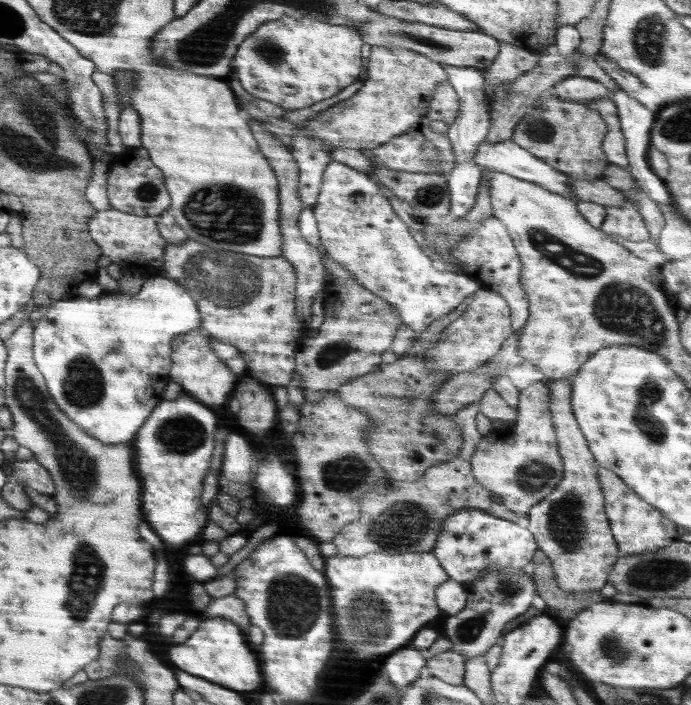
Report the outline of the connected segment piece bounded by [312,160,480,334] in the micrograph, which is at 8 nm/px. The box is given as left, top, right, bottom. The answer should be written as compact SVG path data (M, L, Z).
M330 160L312 212L327 256L340 264L359 286L394 308L403 324L416 334L424 333L434 320L448 315L480 289L466 274L439 267L392 209L378 185L347 164Z

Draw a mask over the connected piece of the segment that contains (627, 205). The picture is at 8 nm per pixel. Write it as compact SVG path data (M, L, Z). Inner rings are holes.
M626 195L618 207L606 207L606 217L599 229L607 235L618 235L632 242L642 242L650 238L642 215L636 209L634 201Z

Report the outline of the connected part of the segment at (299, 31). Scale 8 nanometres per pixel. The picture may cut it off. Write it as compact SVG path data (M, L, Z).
M282 16L278 20L268 20L260 24L242 44L230 63L232 71L238 77L242 88L260 100L268 100L284 110L294 110L312 106L316 102L336 96L346 86L354 84L361 73L362 38L354 26L346 28L340 24L302 18L296 20L292 16Z

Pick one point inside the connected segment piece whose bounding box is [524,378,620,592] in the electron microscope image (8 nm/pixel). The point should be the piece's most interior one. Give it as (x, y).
(570, 525)

